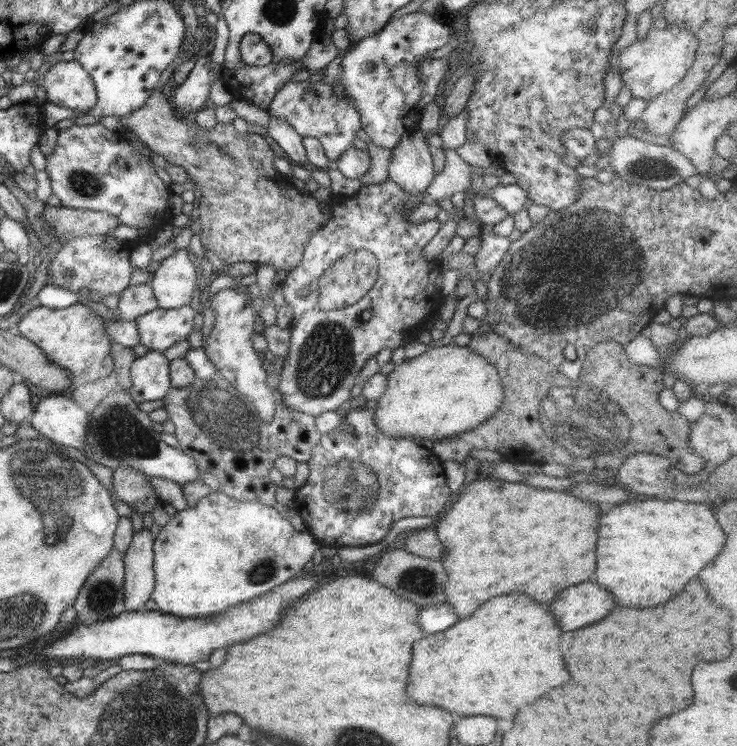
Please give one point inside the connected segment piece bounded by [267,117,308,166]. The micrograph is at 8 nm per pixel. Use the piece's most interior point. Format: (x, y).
(284, 136)

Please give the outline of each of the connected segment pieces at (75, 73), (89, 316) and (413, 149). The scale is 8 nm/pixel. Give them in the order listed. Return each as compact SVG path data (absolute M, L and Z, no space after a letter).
M75 60L54 63L42 76L44 102L58 107L87 112L95 106L93 81Z
M79 302L62 309L49 309L38 305L20 316L14 330L37 346L51 364L62 368L68 374L68 389L73 391L87 382L110 377L112 374L110 341L104 333L102 322L102 317Z
M416 128L401 136L397 145L390 149L388 179L396 182L405 194L411 196L423 194L434 177L432 149L423 141L422 130Z

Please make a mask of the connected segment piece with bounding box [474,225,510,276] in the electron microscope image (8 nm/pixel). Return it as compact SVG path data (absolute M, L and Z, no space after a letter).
M492 225L483 226L479 237L480 247L474 259L476 273L481 276L483 272L490 272L497 266L510 242L505 237L495 235Z

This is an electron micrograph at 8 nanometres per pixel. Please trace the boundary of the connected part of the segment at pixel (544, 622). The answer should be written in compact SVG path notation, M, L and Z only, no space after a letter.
M505 594L489 598L469 618L454 622L447 630L425 634L413 641L405 694L409 702L437 706L459 716L513 718L525 702L569 682L569 674L559 656L559 634L547 608L531 602L527 596Z

